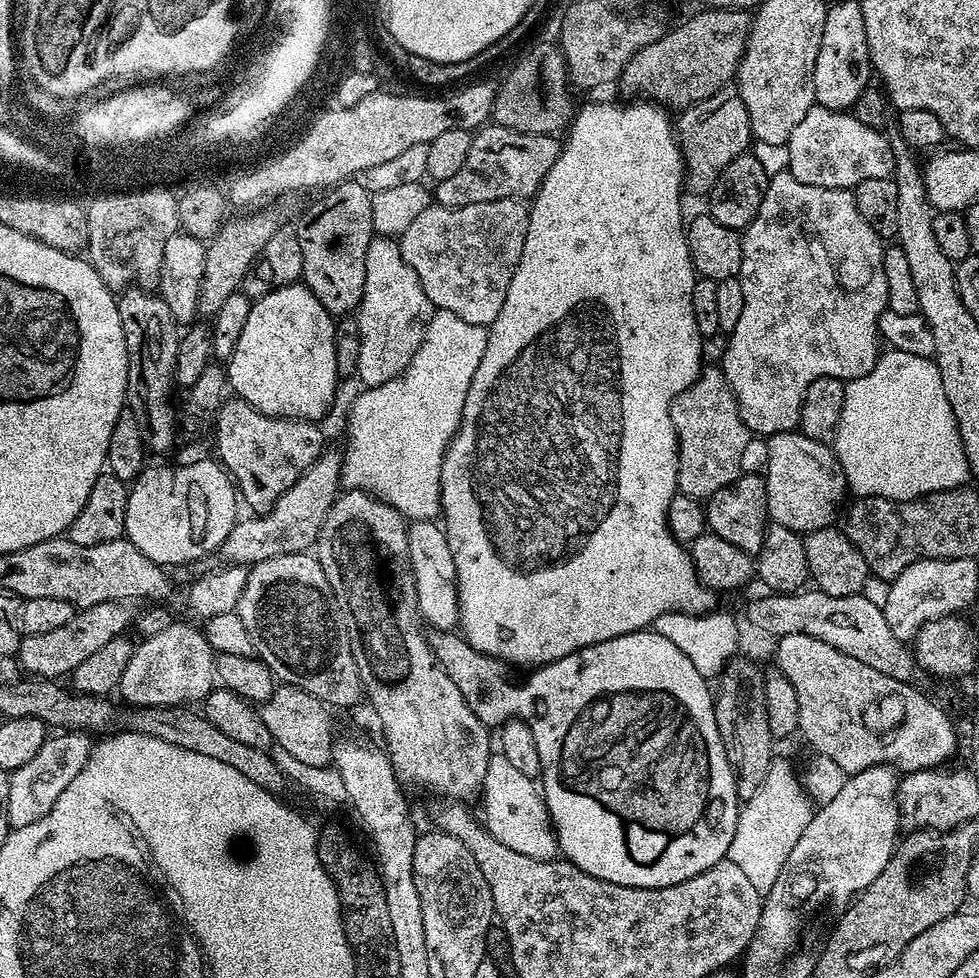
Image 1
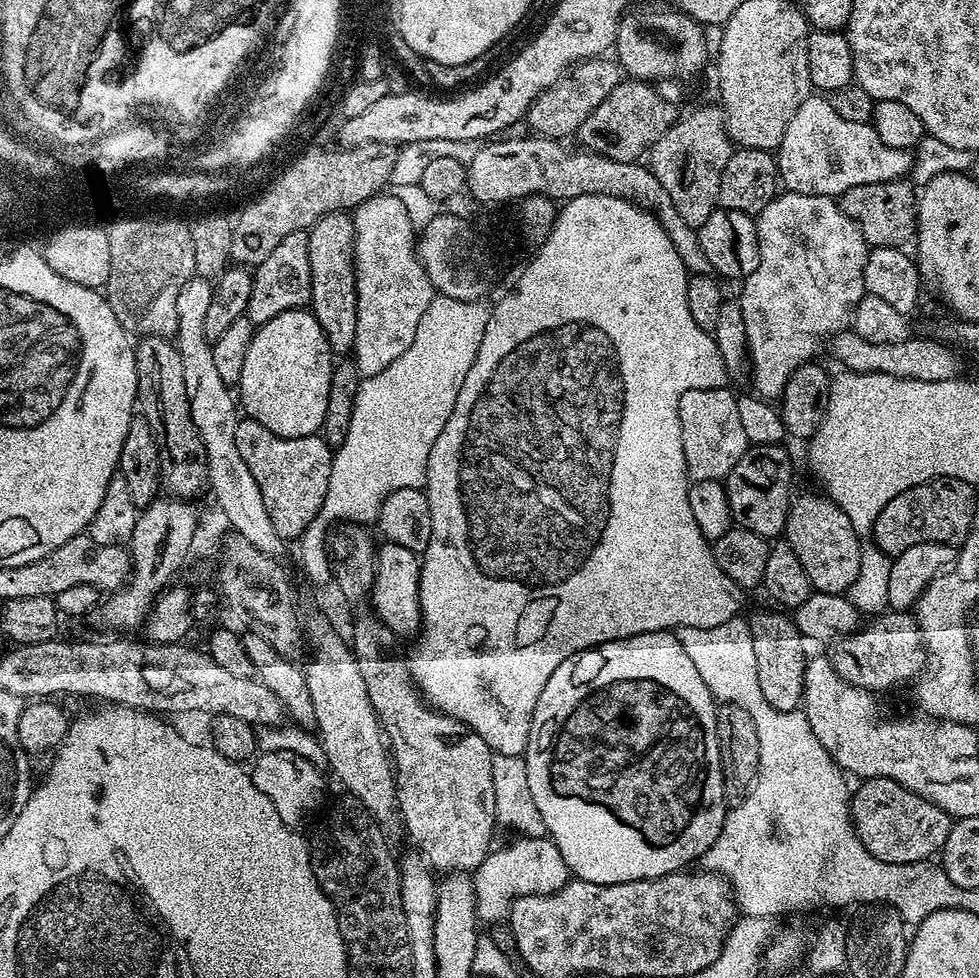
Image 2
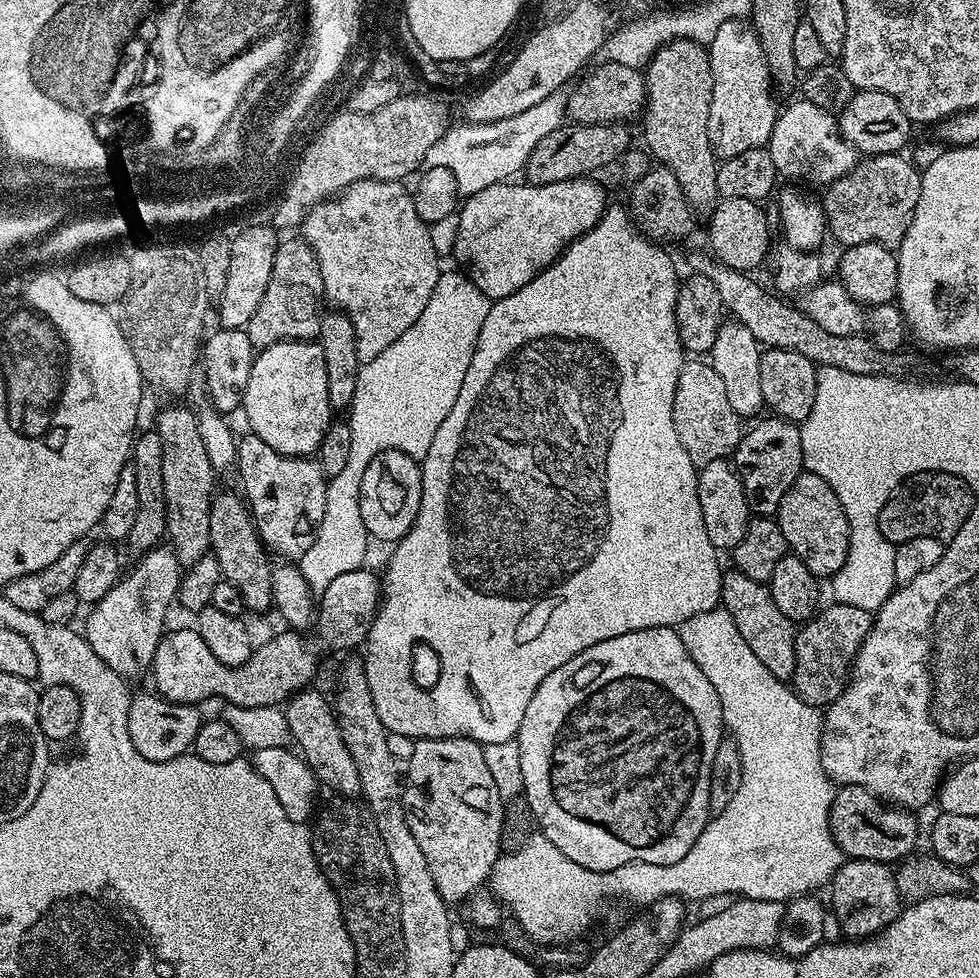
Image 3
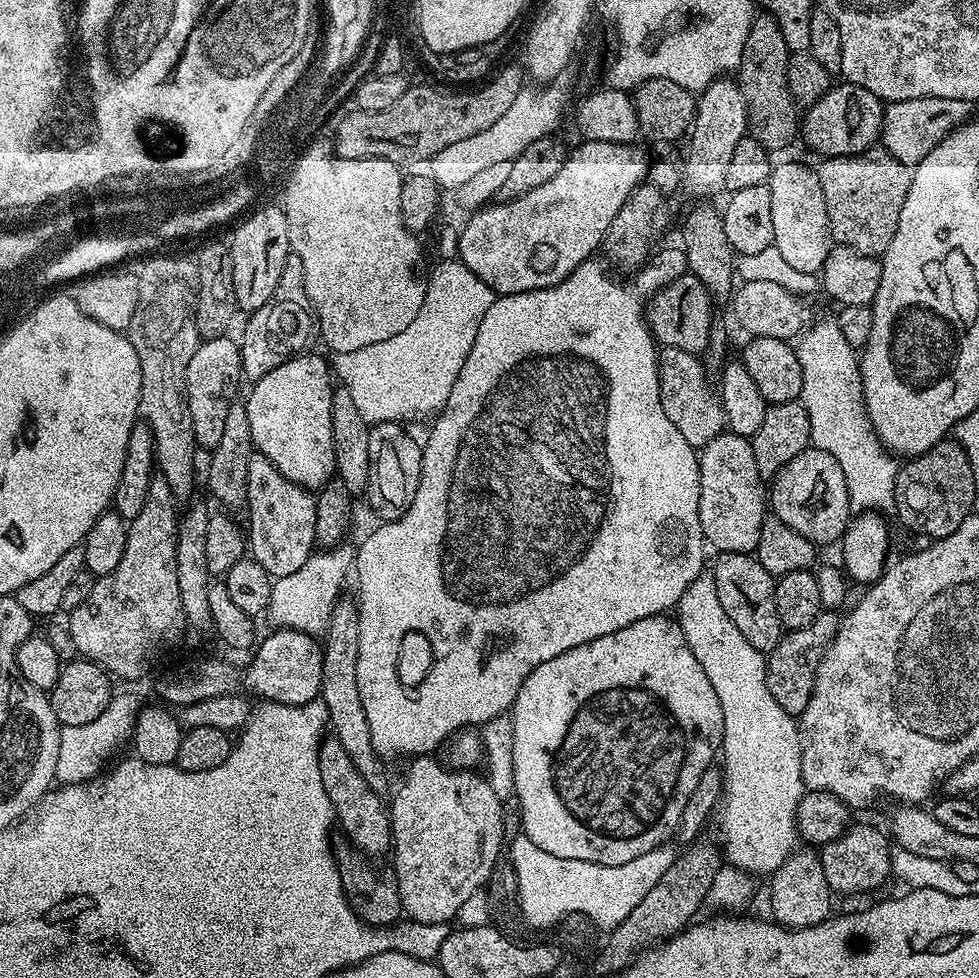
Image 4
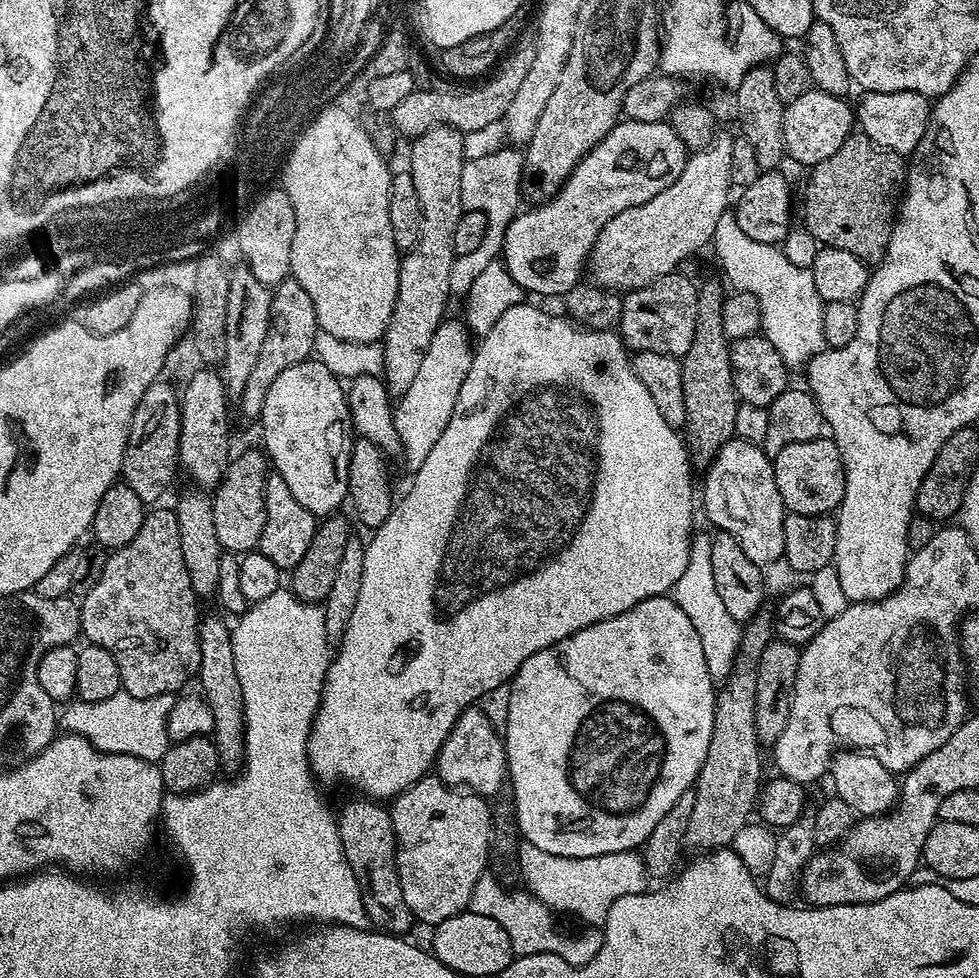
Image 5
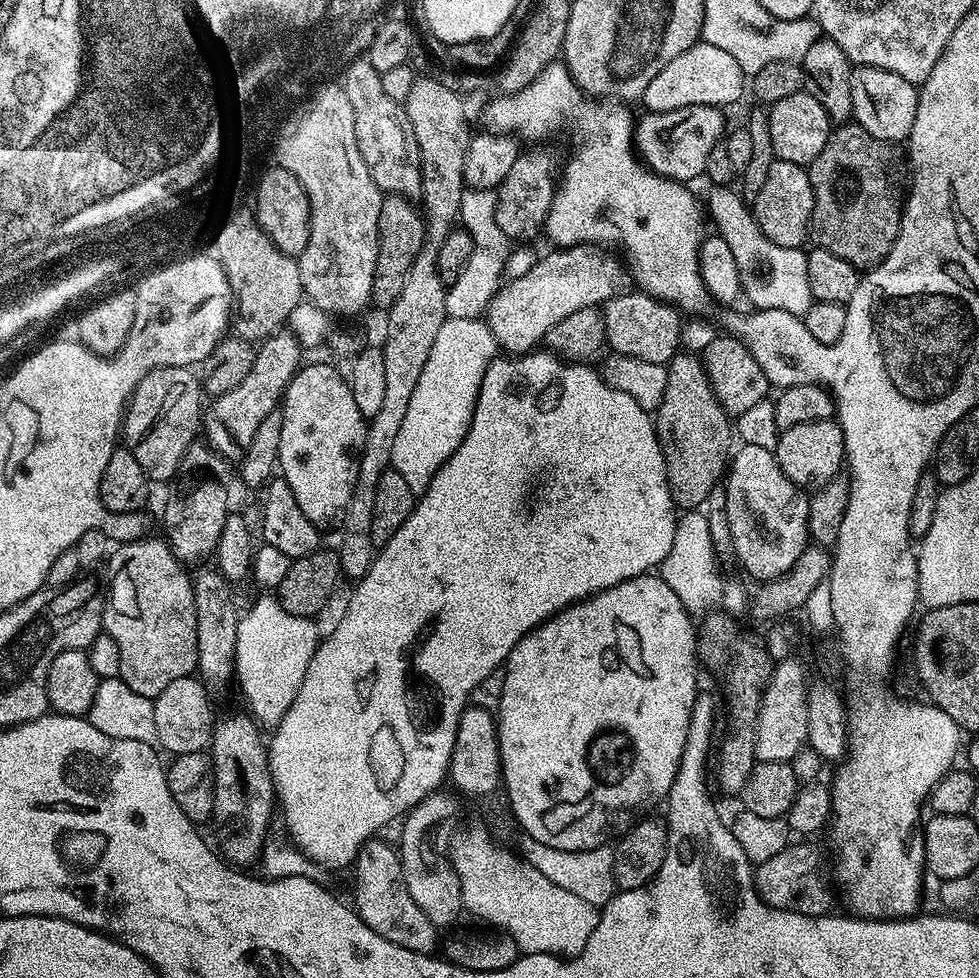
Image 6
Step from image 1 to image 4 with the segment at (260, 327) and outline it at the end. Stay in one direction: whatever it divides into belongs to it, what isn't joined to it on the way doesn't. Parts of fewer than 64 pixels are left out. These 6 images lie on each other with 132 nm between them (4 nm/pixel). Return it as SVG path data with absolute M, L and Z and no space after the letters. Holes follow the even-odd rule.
M305 354L296 356L290 362L278 366L278 370L270 370L266 378L255 381L251 385L252 393L246 397L248 417L250 418L250 434L255 451L261 452L290 482L301 484L309 490L319 490L333 479L336 470L334 458L334 438L330 426L330 406L332 405L332 390L334 376L330 364L320 356Z

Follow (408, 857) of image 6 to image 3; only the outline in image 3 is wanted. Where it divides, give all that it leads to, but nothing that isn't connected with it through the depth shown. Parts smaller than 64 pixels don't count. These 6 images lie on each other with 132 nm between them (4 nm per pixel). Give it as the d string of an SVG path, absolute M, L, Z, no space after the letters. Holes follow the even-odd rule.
M451 736L441 740L418 740L411 747L412 757L408 760L408 768L406 764L406 779L403 781L406 822L418 846L422 846L422 854L426 854L426 866L441 898L446 902L467 901L477 891L475 888L491 877L492 867L502 855L500 834L505 831L505 801L500 799L498 786L494 786L484 749L475 740Z

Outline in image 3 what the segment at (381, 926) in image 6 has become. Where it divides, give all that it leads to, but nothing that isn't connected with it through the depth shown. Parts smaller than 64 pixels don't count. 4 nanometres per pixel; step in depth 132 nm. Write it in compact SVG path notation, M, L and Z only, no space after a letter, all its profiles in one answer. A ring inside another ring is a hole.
M309 686L295 692L292 699L283 705L293 745L323 787L325 784L330 791L336 792L332 794L339 794L344 798L359 797L358 766L354 766L354 758L350 758L350 750L346 750L346 742L336 721L333 701L329 697L327 700L322 693L315 692L314 689L315 687Z

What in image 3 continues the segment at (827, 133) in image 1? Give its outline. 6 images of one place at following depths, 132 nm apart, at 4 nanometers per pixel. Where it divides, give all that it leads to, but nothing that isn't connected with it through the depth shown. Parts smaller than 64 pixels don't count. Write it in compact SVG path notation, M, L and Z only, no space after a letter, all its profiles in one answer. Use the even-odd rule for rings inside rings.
M809 100L798 101L781 109L774 130L767 144L768 153L781 177L812 182L827 186L845 176L858 162L858 154L852 145L841 138L835 115L814 106Z

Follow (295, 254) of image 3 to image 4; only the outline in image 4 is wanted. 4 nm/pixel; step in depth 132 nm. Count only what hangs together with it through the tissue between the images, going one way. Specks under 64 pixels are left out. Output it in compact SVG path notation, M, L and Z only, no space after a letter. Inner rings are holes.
M289 254L286 266L282 266L282 274L278 277L278 286L274 286L274 294L266 301L266 306L258 306L247 317L244 333L238 336L240 357L242 358L242 376L245 381L255 382L266 378L270 370L278 370L286 362L296 356L305 355L308 348L318 336L316 311L312 308L310 298L306 294L306 273L302 270L302 258Z

